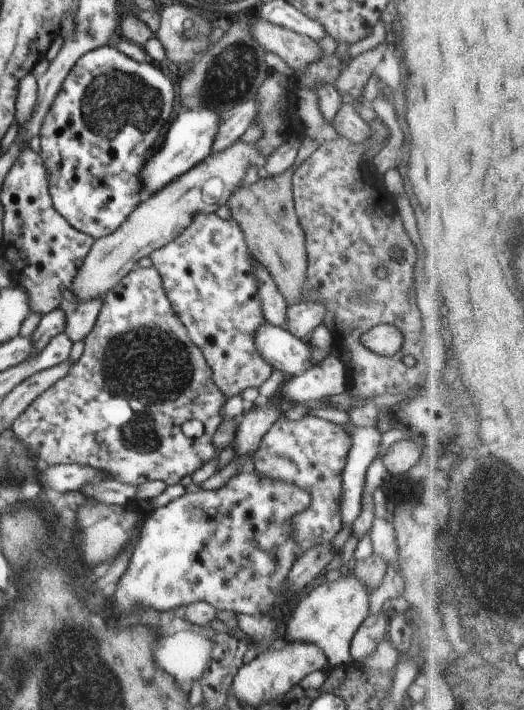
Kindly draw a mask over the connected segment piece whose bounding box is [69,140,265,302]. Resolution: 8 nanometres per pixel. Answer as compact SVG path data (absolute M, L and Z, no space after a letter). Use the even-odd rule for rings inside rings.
M236 140L226 150L214 152L204 158L200 164L178 176L162 190L144 197L115 232L95 240L74 282L70 284L70 292L79 302L103 298L110 288L114 288L137 267L141 258L166 246L189 228L196 215L216 213L221 206L227 205L230 196L245 178L248 168L254 165L262 168L264 164L265 157L256 150L256 142L246 144Z

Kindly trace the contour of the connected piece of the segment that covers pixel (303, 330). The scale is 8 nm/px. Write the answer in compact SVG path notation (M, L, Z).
M302 302L290 305L286 312L287 329L295 338L308 339L311 333L326 322L324 302Z

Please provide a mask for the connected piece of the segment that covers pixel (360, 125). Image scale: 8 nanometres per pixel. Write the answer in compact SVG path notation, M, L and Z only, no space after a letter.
M342 104L341 110L333 119L333 128L342 138L356 144L366 143L372 136L369 124L362 120L355 110L355 104Z

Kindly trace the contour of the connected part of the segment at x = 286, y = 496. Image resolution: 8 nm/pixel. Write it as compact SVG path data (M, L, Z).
M253 466L244 468L232 476L218 490L186 492L162 508L156 508L150 518L143 522L128 569L116 584L116 592L110 598L110 606L118 614L130 614L136 608L175 610L205 601L217 610L261 616L270 614L286 600L286 576L302 550L292 536L292 516L310 507L308 490L290 482L262 478Z

